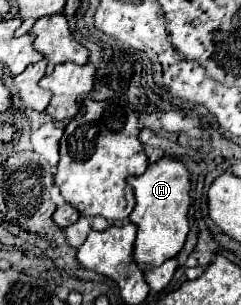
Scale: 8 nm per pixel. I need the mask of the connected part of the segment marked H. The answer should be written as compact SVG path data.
M161 157L157 163L149 165L143 175L133 175L127 183L133 187L137 199L137 205L129 215L137 225L135 261L139 267L161 265L181 251L189 233L187 213L191 205L191 173L179 159Z

